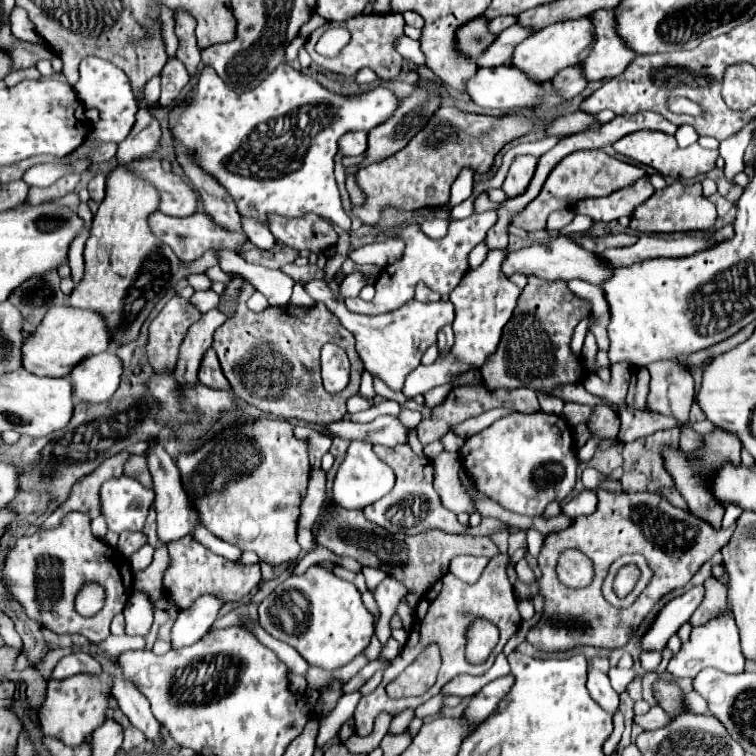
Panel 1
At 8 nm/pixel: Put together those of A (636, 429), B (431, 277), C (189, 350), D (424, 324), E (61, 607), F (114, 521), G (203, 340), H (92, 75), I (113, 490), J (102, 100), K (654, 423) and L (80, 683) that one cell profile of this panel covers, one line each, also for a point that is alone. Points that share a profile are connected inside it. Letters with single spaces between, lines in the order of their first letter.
A K
B
C G
D
E
F I
H J
L

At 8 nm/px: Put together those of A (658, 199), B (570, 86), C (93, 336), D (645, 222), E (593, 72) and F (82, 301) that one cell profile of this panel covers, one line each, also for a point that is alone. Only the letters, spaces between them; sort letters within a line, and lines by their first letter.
A D
B
C
E
F

